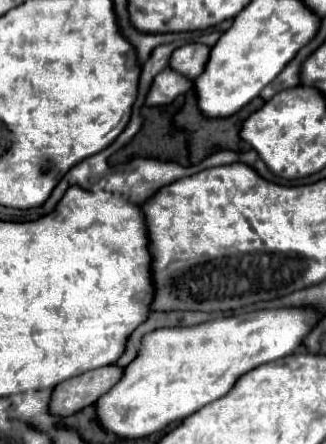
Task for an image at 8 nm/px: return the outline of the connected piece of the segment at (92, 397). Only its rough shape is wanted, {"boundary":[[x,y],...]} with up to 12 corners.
{"boundary":[[121,366],[69,378],[53,390],[49,410],[71,416],[121,380]]}

